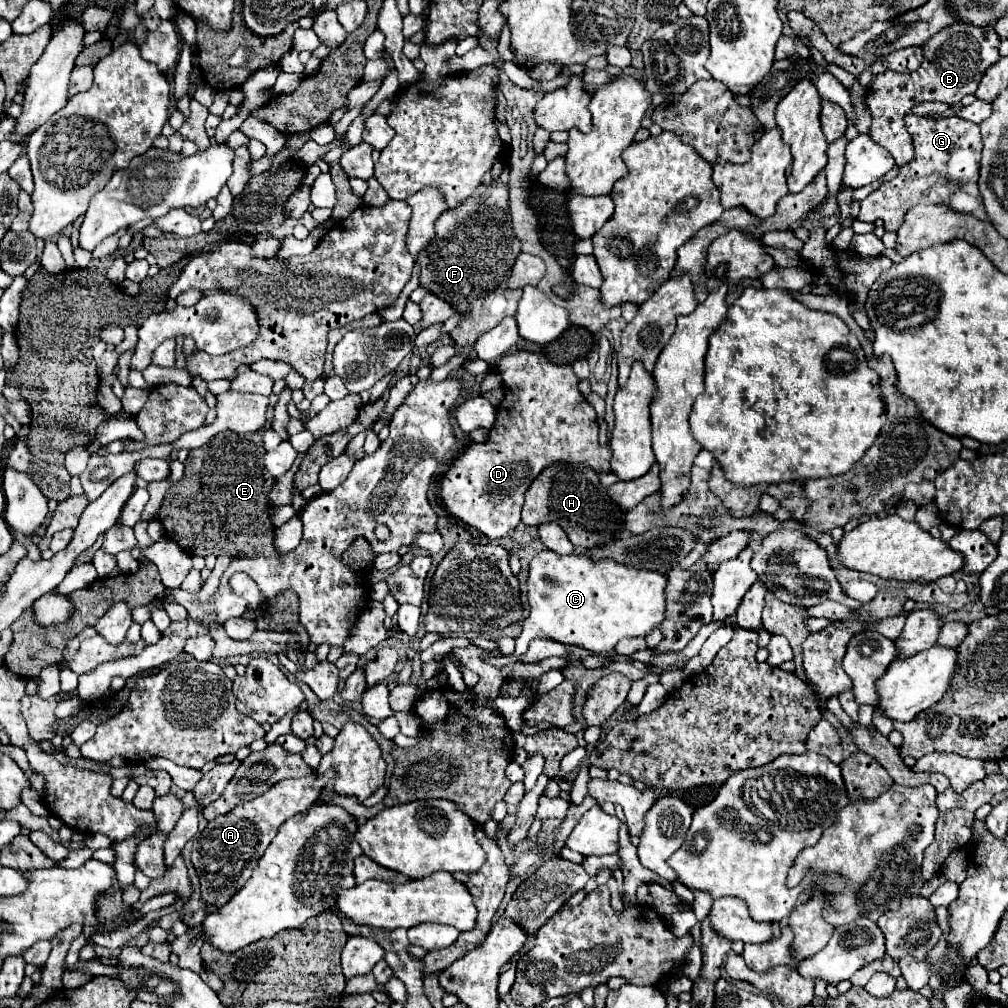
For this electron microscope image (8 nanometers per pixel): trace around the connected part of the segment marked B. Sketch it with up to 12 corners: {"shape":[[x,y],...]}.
{"shape":[[953,23],[915,73],[885,71],[867,93],[869,137],[913,159],[903,117],[959,103],[999,61],[993,27]]}

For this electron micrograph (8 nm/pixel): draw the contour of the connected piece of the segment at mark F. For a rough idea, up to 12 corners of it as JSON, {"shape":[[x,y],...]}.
{"shape":[[479,189],[437,221],[421,285],[463,313],[461,347],[515,315],[509,191]]}

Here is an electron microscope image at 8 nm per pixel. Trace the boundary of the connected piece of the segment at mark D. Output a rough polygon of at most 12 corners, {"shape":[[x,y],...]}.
{"shape":[[497,365],[495,427],[441,479],[449,513],[489,539],[521,521],[555,463],[611,473],[571,365]]}

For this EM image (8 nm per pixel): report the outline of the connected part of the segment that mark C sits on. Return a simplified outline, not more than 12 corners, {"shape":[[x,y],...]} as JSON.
{"shape":[[589,555],[529,565],[529,637],[609,653],[665,619],[667,577]]}

